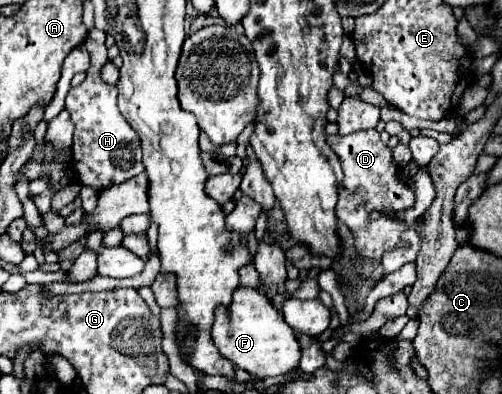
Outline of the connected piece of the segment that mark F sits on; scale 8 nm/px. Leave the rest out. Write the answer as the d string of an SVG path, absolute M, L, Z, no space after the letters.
M239 286L233 294L231 306L219 306L219 310L215 310L211 338L227 360L253 376L279 376L299 366L301 354L293 328L285 324L281 312L273 308L269 296L263 296L255 288Z

